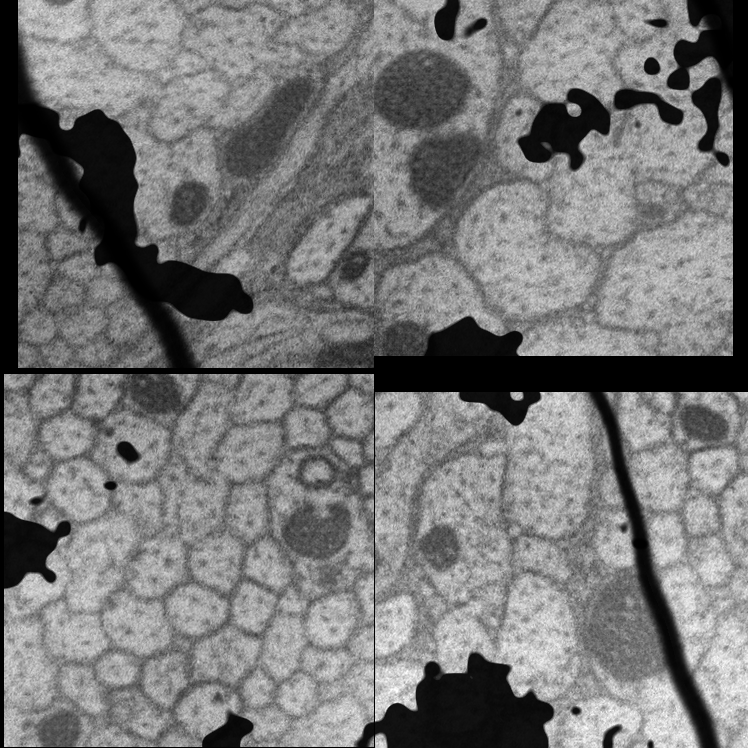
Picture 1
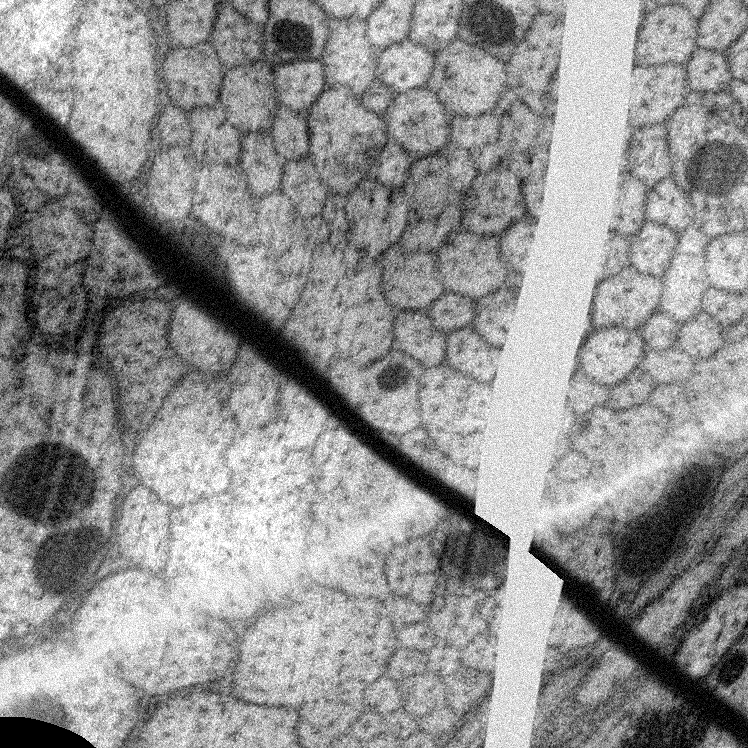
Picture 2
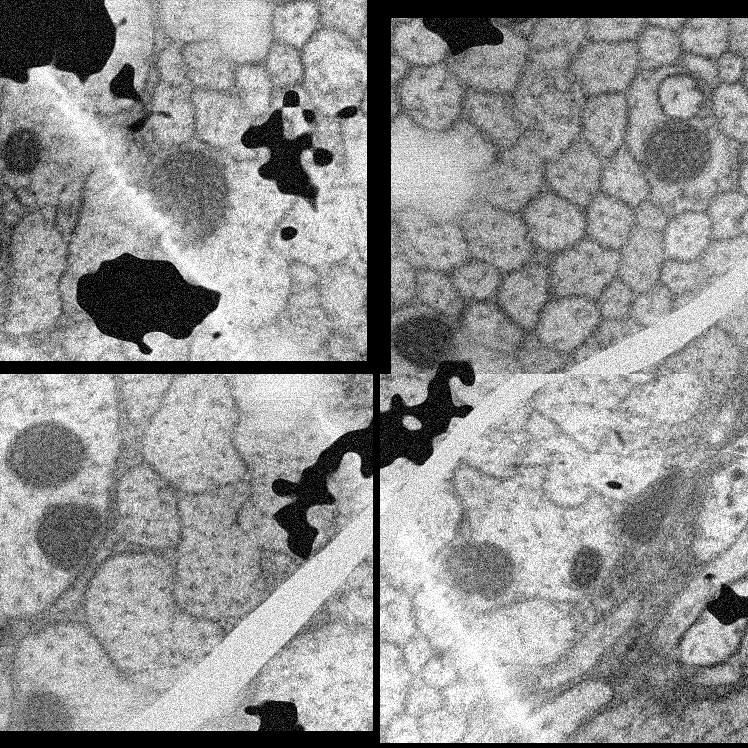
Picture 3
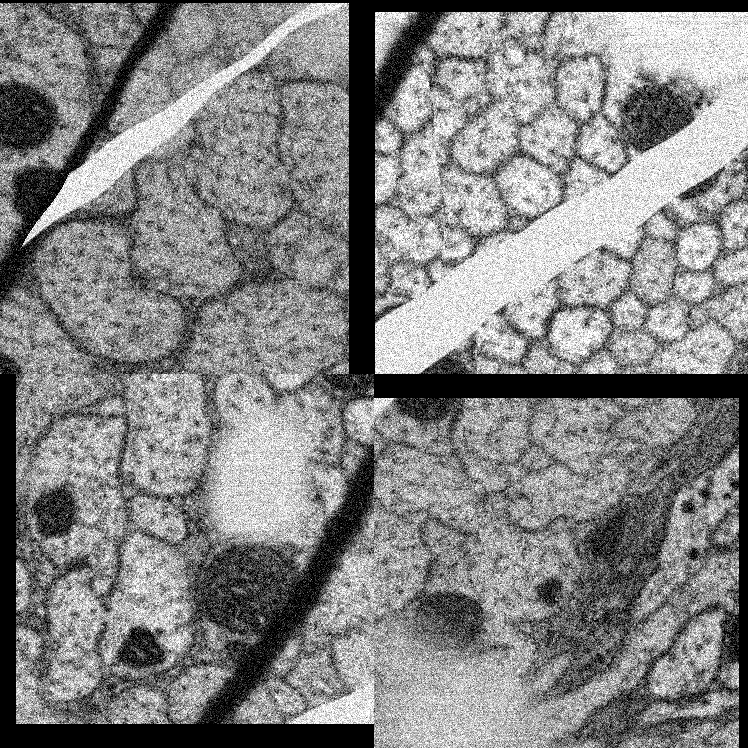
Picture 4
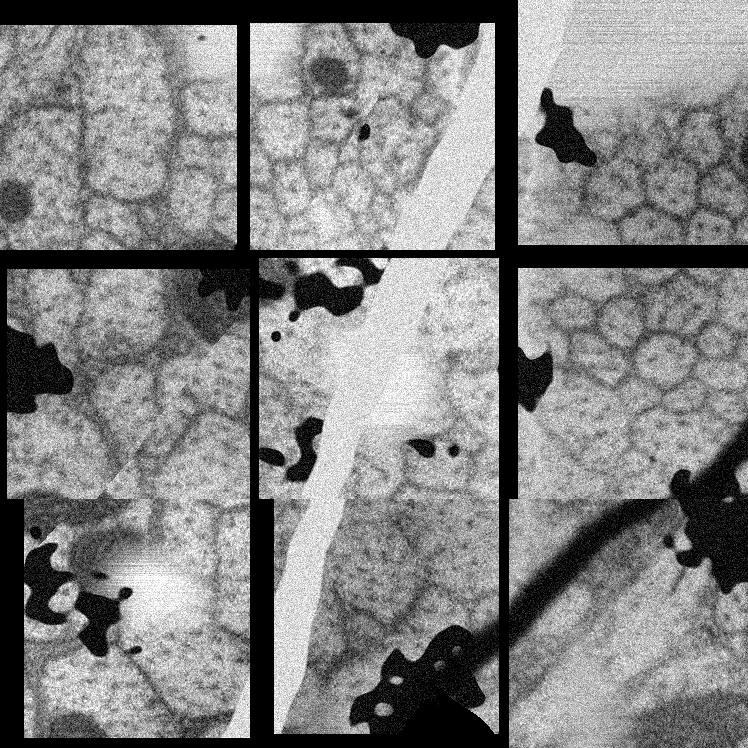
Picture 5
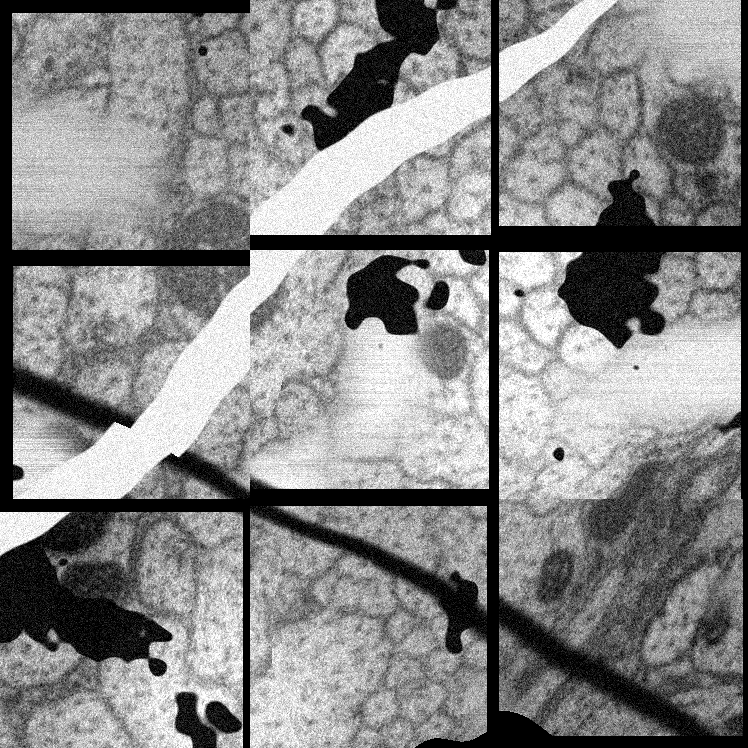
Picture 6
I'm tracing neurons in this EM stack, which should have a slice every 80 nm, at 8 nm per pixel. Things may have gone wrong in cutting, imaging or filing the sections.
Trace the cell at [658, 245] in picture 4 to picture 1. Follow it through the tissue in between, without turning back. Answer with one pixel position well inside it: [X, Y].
[285, 640]

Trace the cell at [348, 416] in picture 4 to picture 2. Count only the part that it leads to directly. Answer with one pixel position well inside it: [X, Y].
[299, 84]

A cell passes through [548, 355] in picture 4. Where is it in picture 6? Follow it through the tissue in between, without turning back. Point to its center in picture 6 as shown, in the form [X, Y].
[559, 379]

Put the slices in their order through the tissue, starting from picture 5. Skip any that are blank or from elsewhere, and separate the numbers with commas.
5, 2, 1, 6, 3, 4

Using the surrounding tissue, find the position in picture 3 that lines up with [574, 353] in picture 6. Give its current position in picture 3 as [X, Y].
[556, 334]

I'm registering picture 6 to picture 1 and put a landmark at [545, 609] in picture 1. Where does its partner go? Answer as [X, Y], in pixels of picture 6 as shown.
[129, 241]

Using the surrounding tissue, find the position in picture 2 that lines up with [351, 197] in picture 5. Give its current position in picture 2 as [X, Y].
[306, 202]

